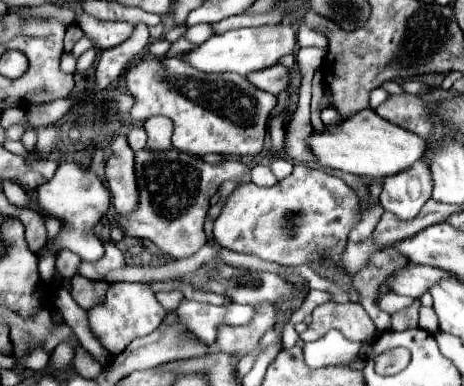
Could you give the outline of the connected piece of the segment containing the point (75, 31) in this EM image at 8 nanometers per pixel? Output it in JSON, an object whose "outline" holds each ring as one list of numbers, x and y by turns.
{"outline":[[69,26,67,28,67,34,65,34,65,52,71,52,73,50,73,46,75,46,75,42,79,40,79,38,83,38,83,30,79,28,79,26]]}

